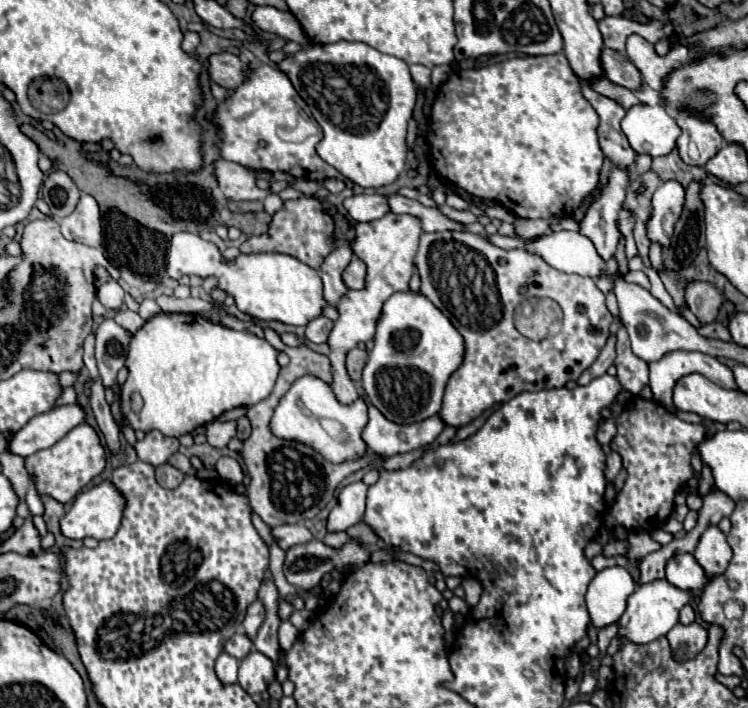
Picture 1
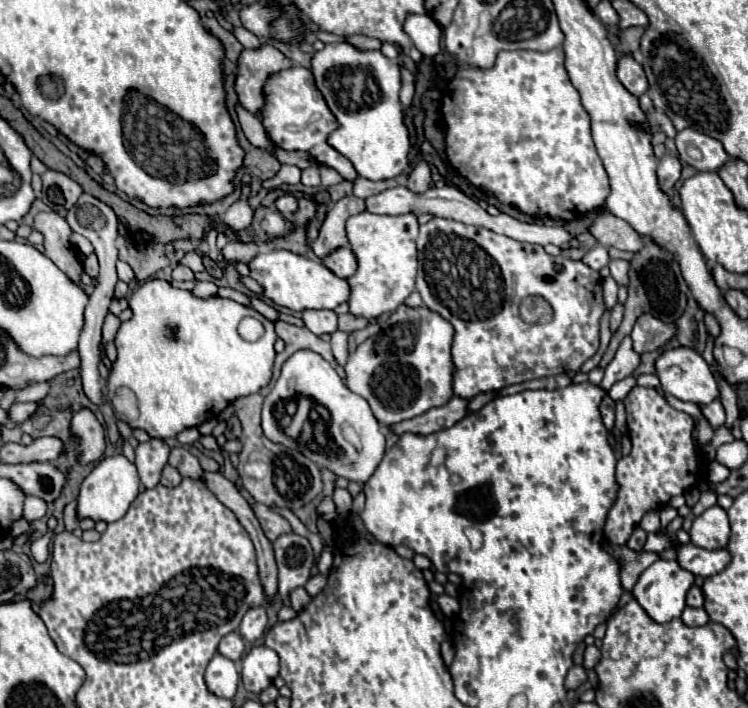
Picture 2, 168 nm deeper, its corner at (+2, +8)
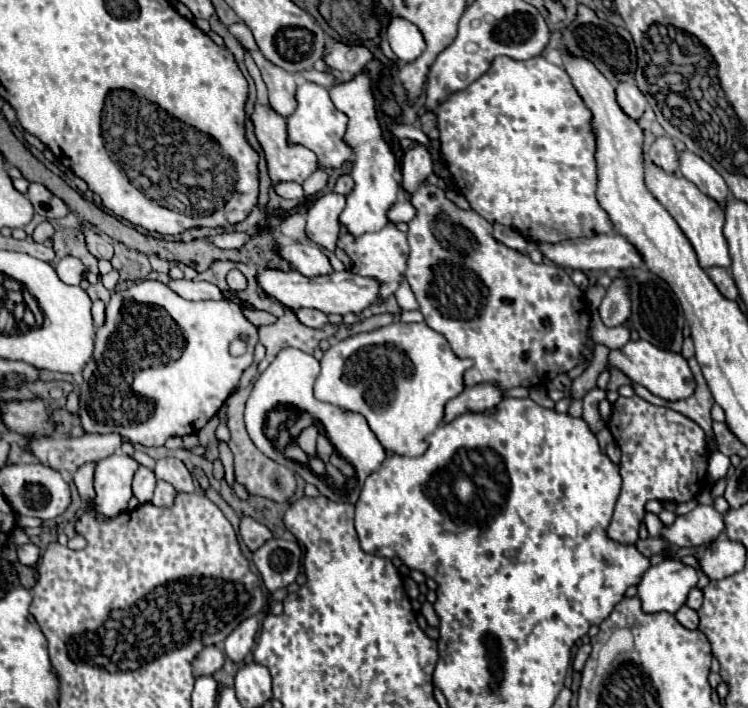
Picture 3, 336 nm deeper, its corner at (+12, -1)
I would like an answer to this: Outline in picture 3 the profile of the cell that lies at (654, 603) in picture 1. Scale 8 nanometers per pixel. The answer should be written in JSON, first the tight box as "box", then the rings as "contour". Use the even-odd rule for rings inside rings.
{"box":[638,559,698,613],"contour":[[[664,559],[650,567],[638,583],[642,609],[646,613],[676,613],[686,603],[686,597],[696,583],[698,573],[694,567],[688,567],[678,559]]]}

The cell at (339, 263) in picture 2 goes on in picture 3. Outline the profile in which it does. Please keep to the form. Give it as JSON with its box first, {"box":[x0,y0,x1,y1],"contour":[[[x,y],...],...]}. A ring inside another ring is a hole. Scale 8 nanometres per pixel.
{"box":[276,243,334,277],"contour":[[[310,243],[276,245],[276,253],[306,277],[328,275],[334,271],[328,257],[316,245],[310,245]]]}

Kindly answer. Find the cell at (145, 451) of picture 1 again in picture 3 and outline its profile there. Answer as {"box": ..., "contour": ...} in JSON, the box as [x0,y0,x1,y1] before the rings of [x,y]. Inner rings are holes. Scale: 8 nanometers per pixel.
{"box":[132,467,156,503],"contour":[[[140,467],[134,475],[134,483],[132,483],[132,489],[134,489],[134,495],[140,503],[148,503],[152,501],[152,493],[154,493],[154,487],[156,487],[156,477],[150,469],[146,467]]]}

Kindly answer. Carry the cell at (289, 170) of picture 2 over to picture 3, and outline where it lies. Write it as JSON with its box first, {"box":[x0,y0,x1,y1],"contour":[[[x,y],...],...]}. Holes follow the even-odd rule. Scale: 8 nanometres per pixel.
{"box":[274,183,304,199],"contour":[[[278,183],[274,185],[274,189],[284,199],[302,199],[304,197],[304,189],[300,183]]]}

